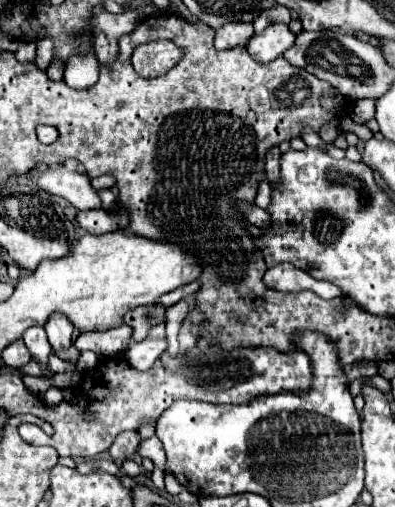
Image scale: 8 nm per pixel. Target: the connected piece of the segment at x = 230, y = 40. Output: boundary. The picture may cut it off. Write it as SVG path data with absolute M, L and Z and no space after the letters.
M227 23L215 33L215 47L217 49L231 49L231 47L247 47L247 41L253 35L253 23Z

